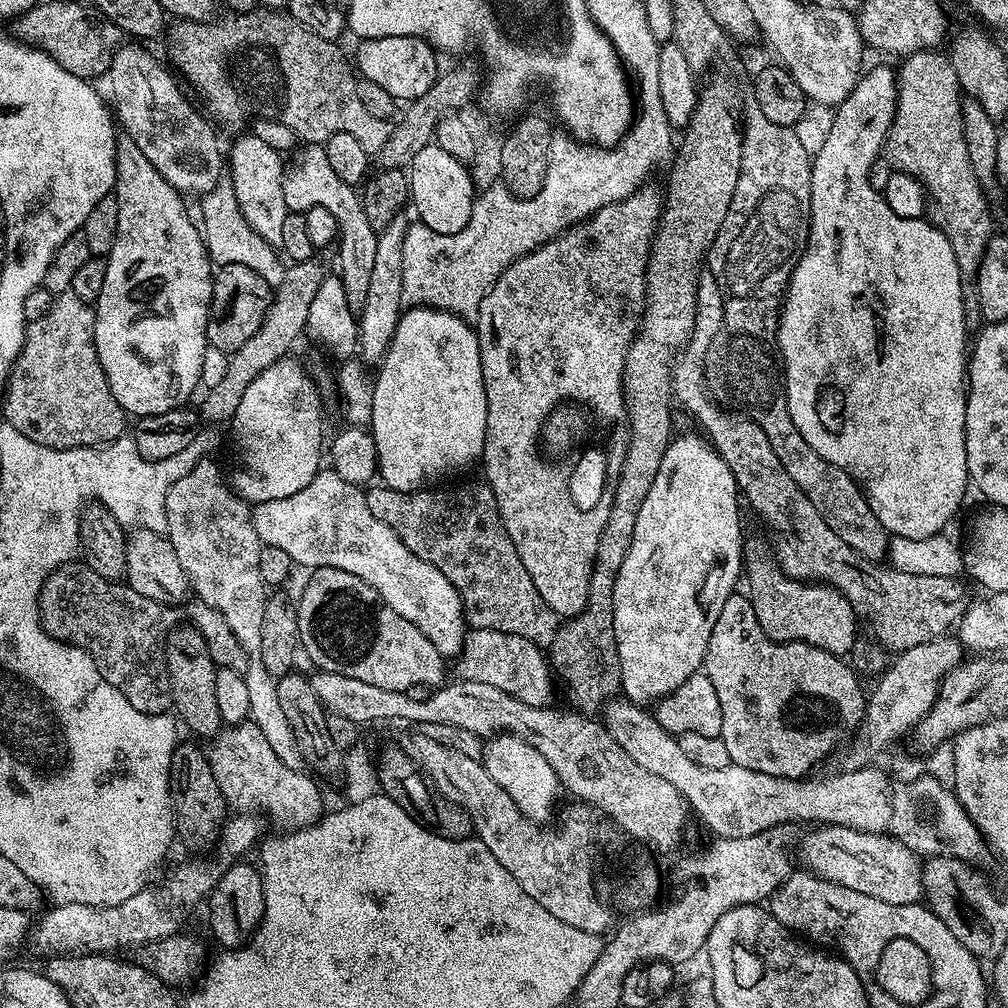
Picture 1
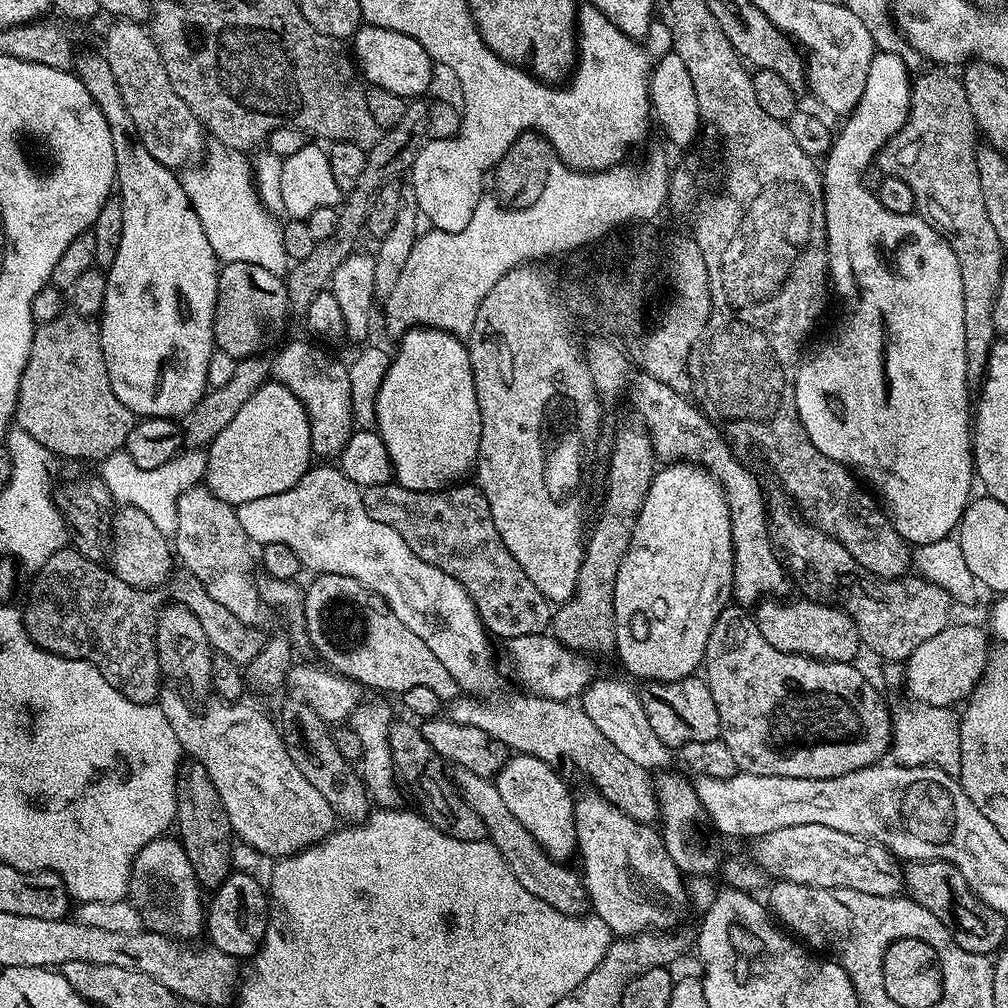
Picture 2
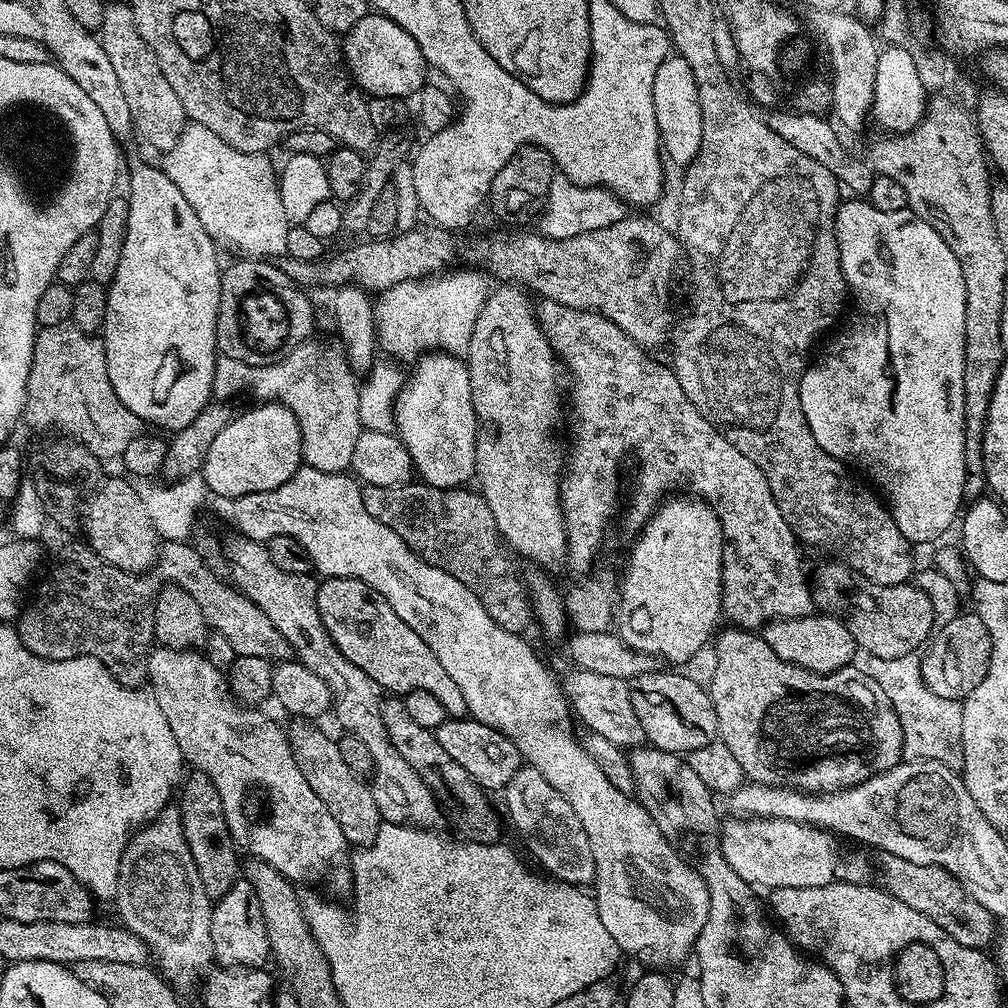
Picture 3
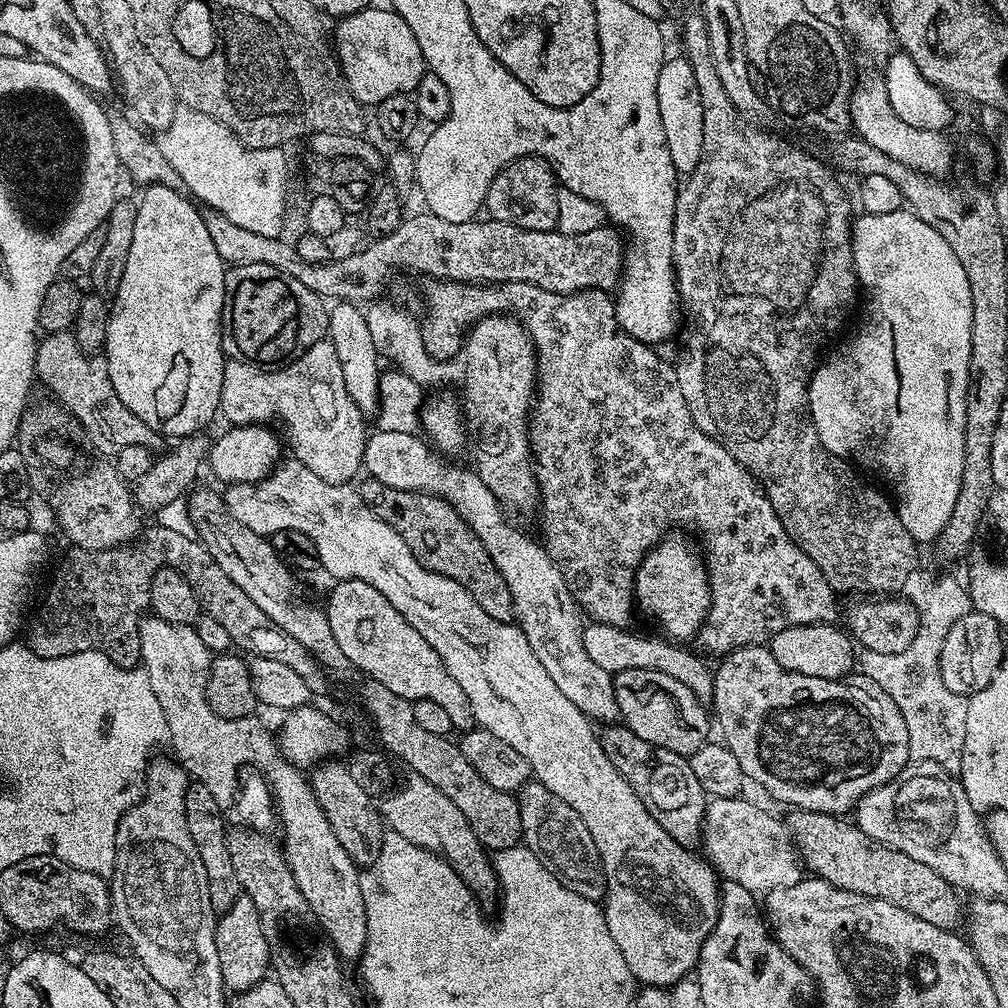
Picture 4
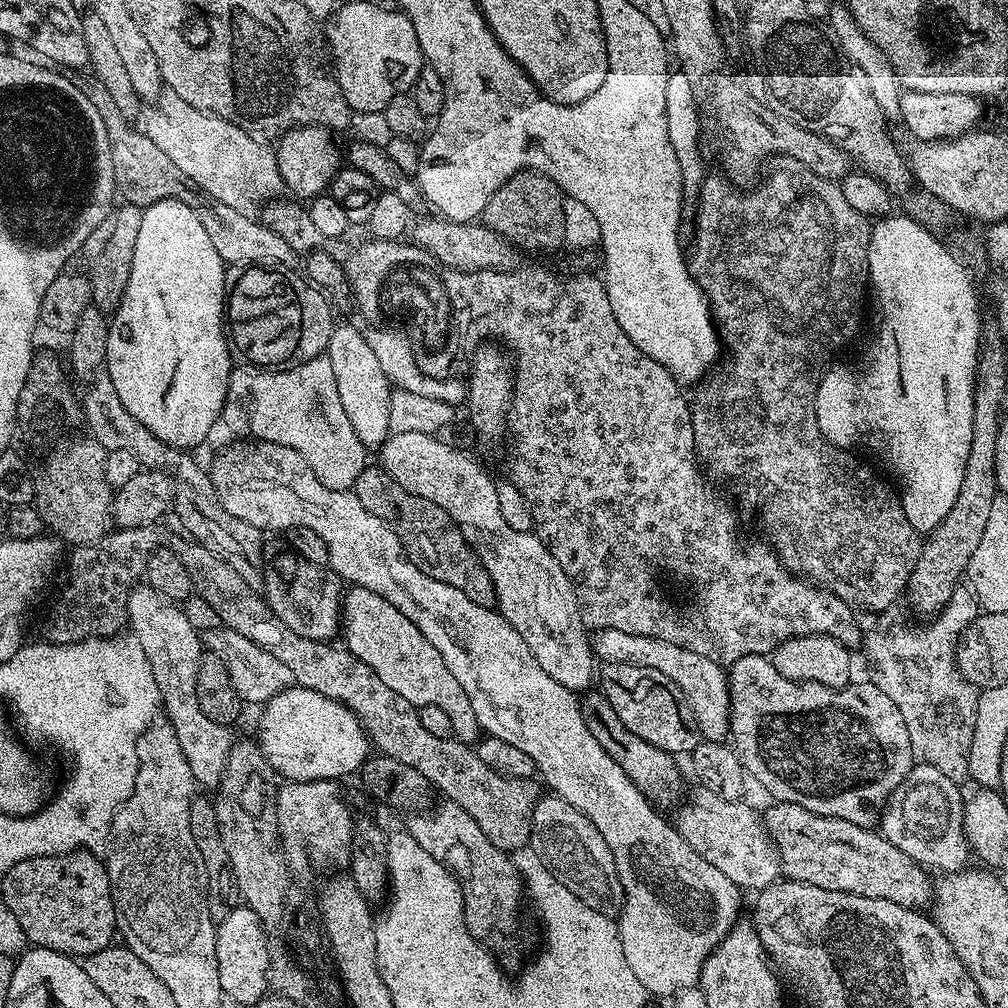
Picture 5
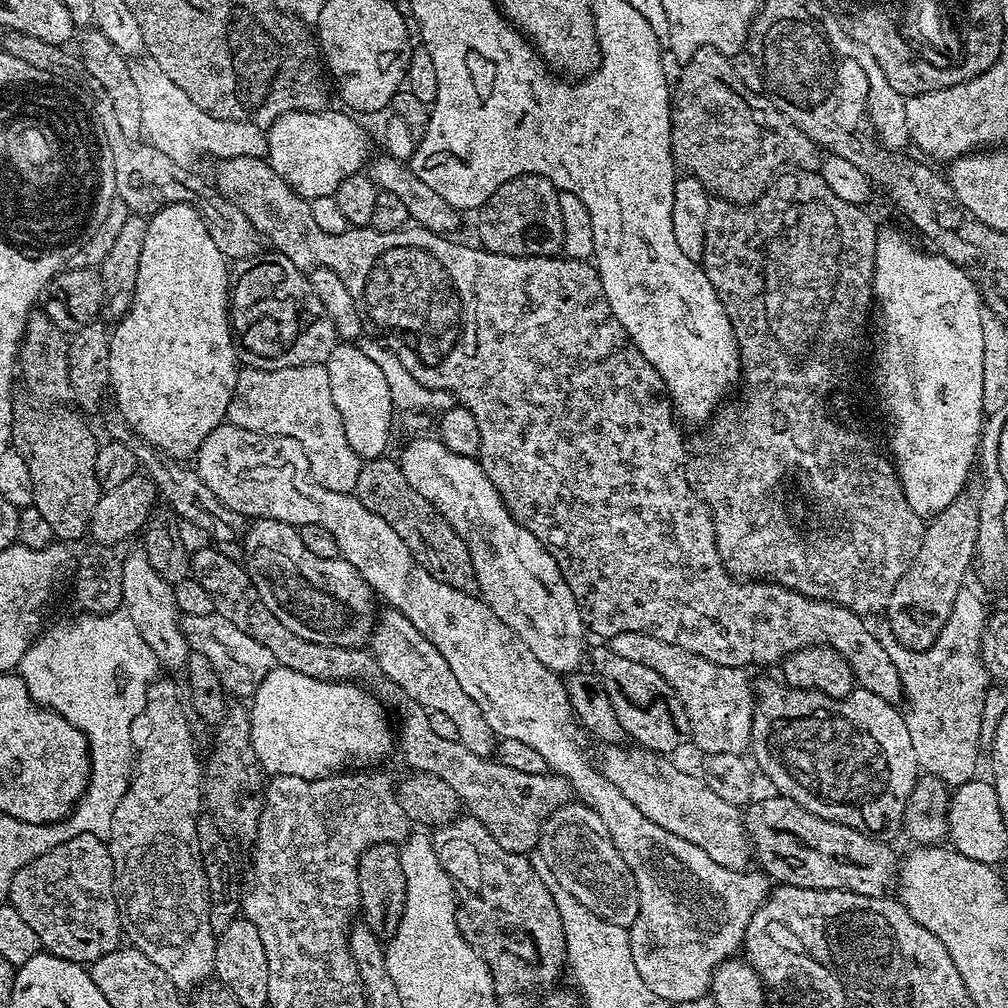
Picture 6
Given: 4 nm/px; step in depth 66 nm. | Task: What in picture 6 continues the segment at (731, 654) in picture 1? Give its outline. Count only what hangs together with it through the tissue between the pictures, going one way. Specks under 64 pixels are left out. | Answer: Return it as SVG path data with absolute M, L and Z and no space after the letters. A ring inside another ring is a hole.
M783 683L768 684L764 689L759 689L758 699L754 704L752 714L752 743L750 756L755 767L773 784L775 791L781 796L788 796L798 806L810 810L810 814L818 814L818 818L826 818L830 822L838 822L842 826L850 826L859 832L869 834L884 834L891 824L896 824L905 819L906 809L912 799L912 791L916 789L916 781L921 775L922 769L914 754L913 743L910 742L910 733L907 730L905 713L896 709L897 705L886 698L878 698L878 694L870 694L870 690L859 686L853 688L852 693L842 698L830 698L821 692L806 690L805 688L790 688Z

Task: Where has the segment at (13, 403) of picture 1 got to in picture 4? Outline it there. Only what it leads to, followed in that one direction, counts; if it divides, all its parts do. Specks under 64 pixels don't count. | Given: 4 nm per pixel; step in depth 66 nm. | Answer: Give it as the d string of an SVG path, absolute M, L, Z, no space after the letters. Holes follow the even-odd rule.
M71 331L49 332L37 343L35 379L39 383L41 380L53 392L49 393L54 397L57 404L62 405L68 411L73 421L80 425L87 443L89 440L104 455L101 457L115 457L116 452L123 450L126 446L146 446L146 450L150 450L154 454L165 451L165 437L150 426L146 426L146 422L142 422L142 418L138 418L138 414L131 412L123 404L122 398L118 398L118 393L114 390L114 382L110 382L110 370L108 364L104 361L103 355L89 354L82 351Z

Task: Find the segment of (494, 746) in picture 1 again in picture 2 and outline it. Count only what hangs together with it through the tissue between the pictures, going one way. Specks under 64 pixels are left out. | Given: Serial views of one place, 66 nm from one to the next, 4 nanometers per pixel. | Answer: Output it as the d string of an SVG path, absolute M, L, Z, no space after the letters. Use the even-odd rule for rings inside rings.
M512 754L505 759L504 765L496 773L494 783L498 794L502 794L502 802L506 802L510 814L514 814L514 818L518 818L518 822L522 822L522 826L526 826L526 830L530 830L534 842L538 842L538 846L542 846L542 850L548 857L551 860L568 862L571 861L571 856L575 857L578 852L576 846L576 810L574 796L568 793L563 778L556 771L557 769L553 765L542 762L533 756Z

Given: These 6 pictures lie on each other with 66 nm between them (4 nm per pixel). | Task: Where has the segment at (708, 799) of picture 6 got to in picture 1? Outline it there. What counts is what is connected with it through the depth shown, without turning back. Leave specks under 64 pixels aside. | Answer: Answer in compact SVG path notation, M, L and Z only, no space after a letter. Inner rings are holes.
M826 824L811 829L813 832L800 844L800 860L807 871L824 880L846 886L846 890L858 890L858 894L870 894L878 902L890 902L894 906L921 903L922 860L902 842L889 836L863 832L837 824Z

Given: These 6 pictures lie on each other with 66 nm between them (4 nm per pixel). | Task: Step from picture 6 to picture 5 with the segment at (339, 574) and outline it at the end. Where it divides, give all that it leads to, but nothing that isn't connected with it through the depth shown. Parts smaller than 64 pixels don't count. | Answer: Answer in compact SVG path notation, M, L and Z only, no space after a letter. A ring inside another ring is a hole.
M284 550L281 556L276 556L273 560L271 557L270 568L271 564L273 572L272 576L270 572L270 579L266 584L266 599L276 617L290 626L294 634L302 634L311 640L331 641L332 635L335 632L337 635L342 628L345 581L337 572L325 571L321 565L312 564L291 550Z

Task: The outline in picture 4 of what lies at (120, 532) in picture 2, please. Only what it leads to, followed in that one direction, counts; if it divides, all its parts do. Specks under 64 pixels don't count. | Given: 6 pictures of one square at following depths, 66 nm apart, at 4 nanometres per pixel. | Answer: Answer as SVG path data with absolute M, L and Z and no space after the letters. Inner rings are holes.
M100 463L104 464L88 468L77 476L69 475L59 485L60 493L56 496L56 520L65 538L69 540L67 543L91 552L131 545L132 539L138 536L138 509L129 481L118 474L115 463Z

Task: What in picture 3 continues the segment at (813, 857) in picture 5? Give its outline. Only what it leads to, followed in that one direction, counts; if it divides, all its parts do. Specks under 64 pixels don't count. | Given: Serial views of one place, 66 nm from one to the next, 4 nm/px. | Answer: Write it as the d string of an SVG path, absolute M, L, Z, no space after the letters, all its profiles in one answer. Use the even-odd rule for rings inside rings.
M885 855L883 859L882 887L885 892L898 898L898 902L906 902L906 906L910 906L910 910L918 910L918 914L926 914L930 922L946 930L946 934L950 934L954 942L962 942L962 946L984 950L993 943L998 932L997 921L990 914L990 910L982 906L982 902L974 902L974 898L966 894L966 890L960 885L958 878L954 878L954 874L942 870L942 866L906 862L906 858L897 856Z

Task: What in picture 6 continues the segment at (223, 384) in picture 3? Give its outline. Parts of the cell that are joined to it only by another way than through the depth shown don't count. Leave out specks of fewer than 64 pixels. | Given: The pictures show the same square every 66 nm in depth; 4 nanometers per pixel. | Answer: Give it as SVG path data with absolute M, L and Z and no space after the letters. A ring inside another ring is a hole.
M311 364L282 370L241 367L226 420L234 426L242 426L242 430L294 438L294 442L306 450L310 474L319 484L326 486L326 490L355 493L362 461L346 438L346 426L342 426L342 414L338 406L334 406L330 374L325 365Z

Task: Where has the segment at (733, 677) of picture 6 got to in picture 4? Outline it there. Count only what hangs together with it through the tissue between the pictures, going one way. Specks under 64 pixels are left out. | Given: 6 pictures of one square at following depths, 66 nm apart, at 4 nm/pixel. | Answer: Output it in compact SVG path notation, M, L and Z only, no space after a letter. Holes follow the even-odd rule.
M592 622L584 629L584 645L586 654L590 654L591 661L602 666L602 670L615 674L626 670L629 666L653 668L662 674L670 674L670 678L678 678L678 682L682 682L682 686L690 686L690 690L699 700L711 701L713 669L707 668L688 649L688 646L681 646L671 639L656 636L635 636L628 628Z

